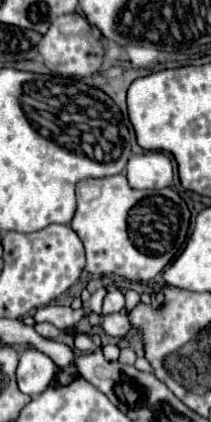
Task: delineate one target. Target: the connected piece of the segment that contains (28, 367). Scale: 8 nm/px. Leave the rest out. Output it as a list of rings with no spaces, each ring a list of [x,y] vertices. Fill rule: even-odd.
[[[28,348],[20,354],[16,380],[18,388],[28,396],[38,396],[44,392],[56,376],[56,364],[36,348]]]

